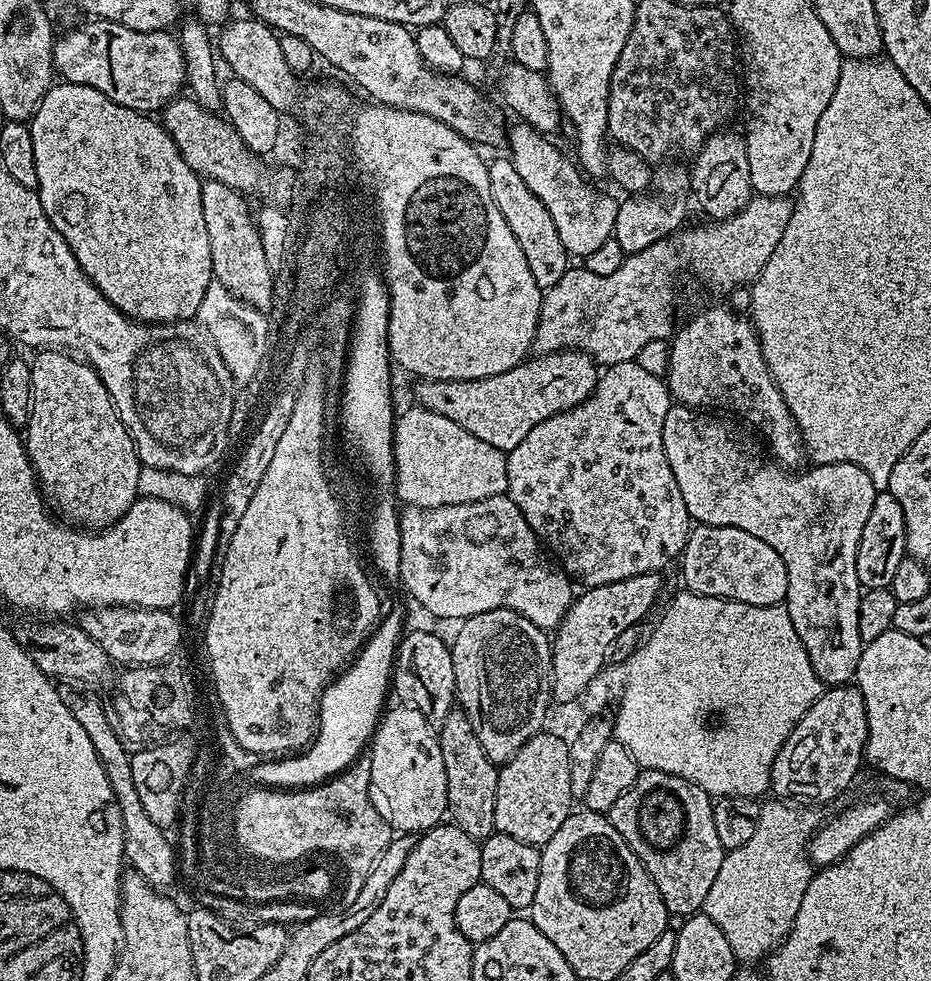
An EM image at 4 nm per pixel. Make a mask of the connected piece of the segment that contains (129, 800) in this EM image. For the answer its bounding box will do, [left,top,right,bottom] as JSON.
[63,690,178,890]

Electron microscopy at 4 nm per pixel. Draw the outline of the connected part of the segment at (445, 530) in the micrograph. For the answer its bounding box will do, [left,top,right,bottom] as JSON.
[398,494,574,630]

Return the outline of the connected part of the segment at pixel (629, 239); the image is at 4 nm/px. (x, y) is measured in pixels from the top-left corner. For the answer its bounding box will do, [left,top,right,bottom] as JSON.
[614,167,692,254]

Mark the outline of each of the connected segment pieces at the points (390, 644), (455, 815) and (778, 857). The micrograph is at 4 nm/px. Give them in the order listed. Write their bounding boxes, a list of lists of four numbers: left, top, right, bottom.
[[250,612,404,790],[439,708,499,842],[702,798,822,961]]

